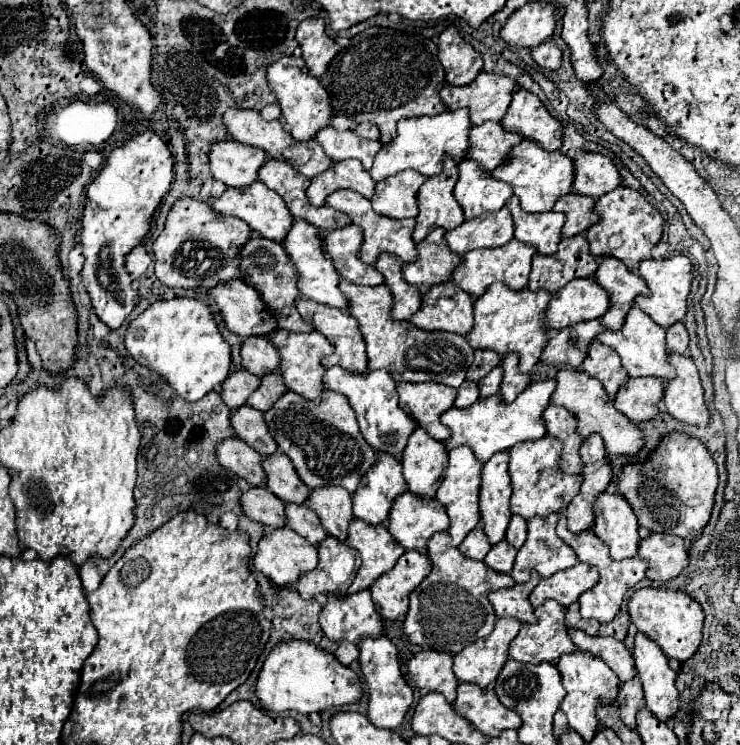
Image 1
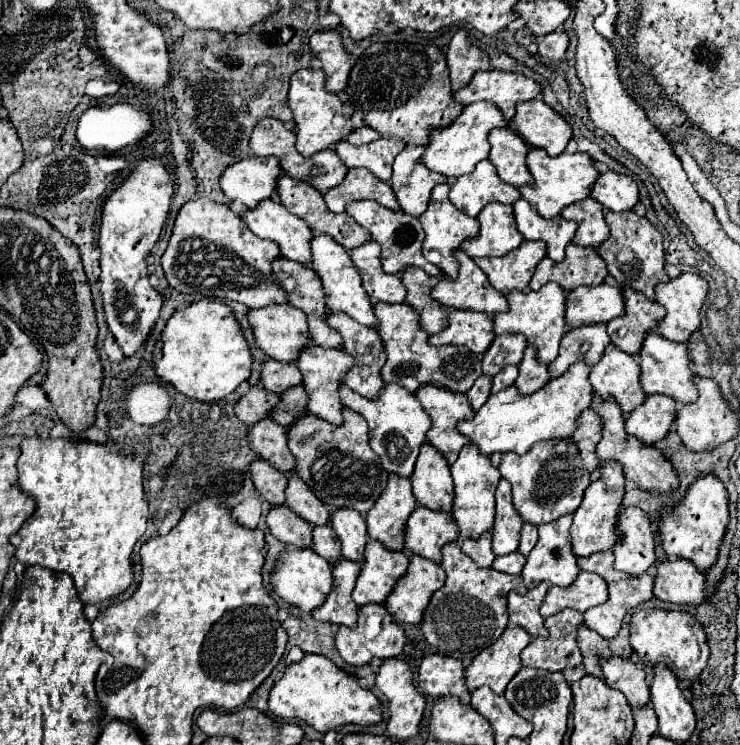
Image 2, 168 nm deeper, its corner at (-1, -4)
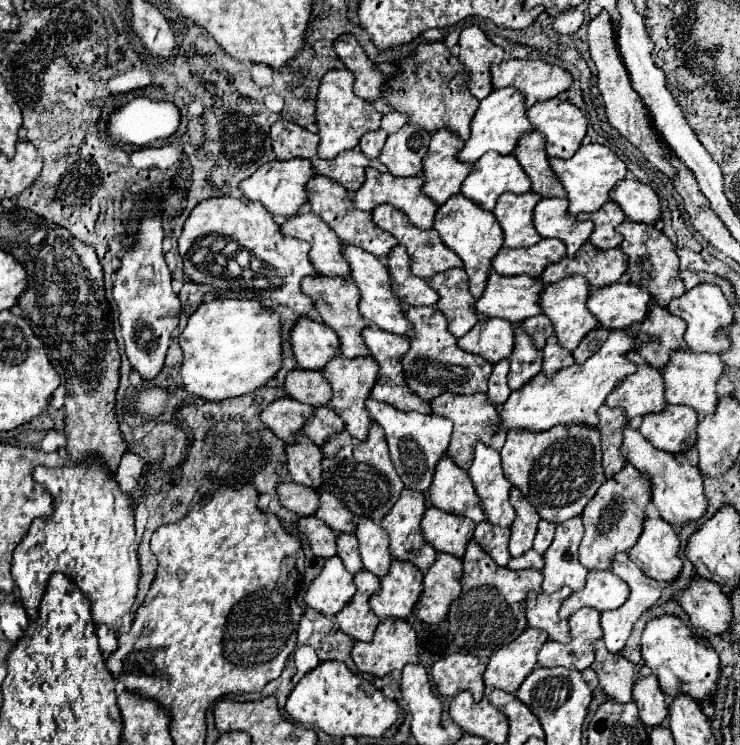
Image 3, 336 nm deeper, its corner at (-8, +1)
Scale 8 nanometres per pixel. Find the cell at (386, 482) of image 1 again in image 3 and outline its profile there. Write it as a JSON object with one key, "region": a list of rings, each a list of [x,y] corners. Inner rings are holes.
{"region":[[[403,490],[397,504],[381,520],[381,528],[389,532],[391,554],[397,560],[411,562],[423,574],[433,564],[437,550],[427,546],[421,532],[421,518],[425,514],[425,496],[421,492]]]}

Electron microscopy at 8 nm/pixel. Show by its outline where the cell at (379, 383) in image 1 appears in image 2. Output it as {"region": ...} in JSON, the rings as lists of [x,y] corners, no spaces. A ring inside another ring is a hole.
{"region":[[[396,383],[384,385],[376,399],[366,399],[366,397],[354,393],[352,389],[348,389],[346,385],[342,385],[340,399],[342,399],[344,407],[360,413],[368,421],[370,447],[380,457],[382,467],[388,473],[410,477],[416,457],[418,457],[418,449],[426,441],[426,431],[430,429],[430,417],[420,407],[420,401],[412,393],[402,389],[402,385],[396,385]]]}

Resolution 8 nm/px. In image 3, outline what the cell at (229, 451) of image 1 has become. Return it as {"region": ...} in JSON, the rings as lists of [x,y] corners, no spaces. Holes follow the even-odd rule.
{"region":[[[283,482],[281,488],[277,488],[277,492],[279,492],[279,502],[287,510],[299,516],[315,516],[319,508],[319,494],[315,490],[295,482]]]}

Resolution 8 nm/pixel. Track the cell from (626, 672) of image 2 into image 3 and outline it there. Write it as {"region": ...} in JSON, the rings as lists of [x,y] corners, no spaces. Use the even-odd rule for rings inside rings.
{"region":[[[655,676],[649,678],[641,678],[635,688],[633,688],[633,700],[639,708],[639,718],[645,726],[655,728],[661,726],[665,722],[665,718],[669,716],[667,710],[667,698],[659,688],[659,682]]]}

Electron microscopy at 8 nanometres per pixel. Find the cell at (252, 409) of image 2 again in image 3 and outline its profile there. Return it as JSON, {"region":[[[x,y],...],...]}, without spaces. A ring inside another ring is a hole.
{"region":[[[279,398],[261,412],[261,420],[285,442],[295,444],[295,436],[305,426],[305,420],[313,416],[313,406],[297,402],[293,398]]]}

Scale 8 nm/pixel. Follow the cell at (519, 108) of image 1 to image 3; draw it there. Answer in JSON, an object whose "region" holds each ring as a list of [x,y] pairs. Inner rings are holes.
{"region":[[[569,100],[539,102],[527,110],[527,116],[547,136],[547,154],[551,158],[571,158],[587,134],[585,114]]]}

